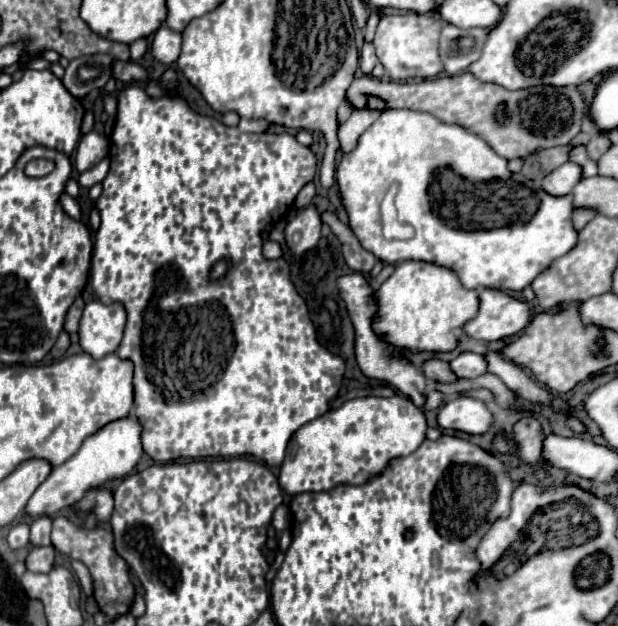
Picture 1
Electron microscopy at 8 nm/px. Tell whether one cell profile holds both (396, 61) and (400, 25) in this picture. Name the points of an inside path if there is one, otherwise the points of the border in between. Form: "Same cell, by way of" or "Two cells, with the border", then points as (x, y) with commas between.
Same cell, by way of (389, 43)

